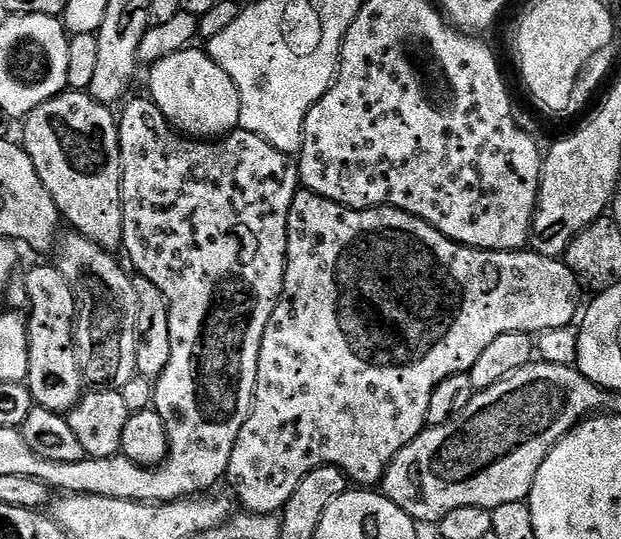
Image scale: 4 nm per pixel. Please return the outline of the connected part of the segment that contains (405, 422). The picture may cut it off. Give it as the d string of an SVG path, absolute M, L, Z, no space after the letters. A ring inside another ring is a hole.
M297 191L294 202L290 206L290 214L288 215L288 266L284 274L284 294L276 303L276 309L272 315L272 322L268 329L268 333L264 335L262 342L262 350L258 358L258 378L256 379L256 403L252 405L252 413L246 422L246 426L242 430L242 434L238 436L238 442L234 446L234 454L230 456L230 466L228 467L227 479L232 480L232 484L236 487L236 494L241 502L245 504L249 513L257 516L271 516L279 513L284 507L284 503L290 498L290 494L294 494L294 490L298 490L298 482L302 482L302 478L306 478L306 474L310 474L310 470L318 470L325 466L333 468L341 468L349 481L358 483L360 486L376 486L384 479L384 472L387 471L388 465L395 460L396 455L405 448L411 440L418 438L418 434L423 432L428 424L428 411L430 410L430 398L434 394L436 387L442 382L446 382L446 378L457 376L459 372L471 373L474 362L478 362L478 358L482 354L482 350L486 350L486 346L490 346L490 342L494 342L494 338L498 338L498 334L510 334L511 332L530 332L533 334L541 334L556 328L567 328L573 323L572 319L576 316L576 311L580 308L580 292L582 293L582 285L576 279L567 263L563 259L554 256L544 256L541 252L533 252L531 250L517 250L514 252L487 252L484 248L468 248L465 244L454 242L450 238L446 238L434 226L430 226L425 220L420 220L417 216L412 216L409 212L403 212L401 208L390 208L387 206L373 206L370 208L347 208L344 204L339 204L333 200L327 200L321 196L316 196L310 191Z

